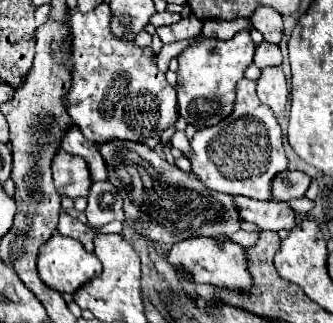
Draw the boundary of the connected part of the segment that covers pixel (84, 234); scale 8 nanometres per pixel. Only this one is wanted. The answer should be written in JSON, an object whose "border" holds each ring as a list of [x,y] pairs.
{"border":[[[61,212],[59,214],[59,224],[57,224],[57,230],[59,234],[63,236],[69,236],[69,238],[75,238],[83,244],[83,248],[87,252],[93,252],[93,238],[95,238],[95,230],[75,218],[71,218],[67,212]]]}

